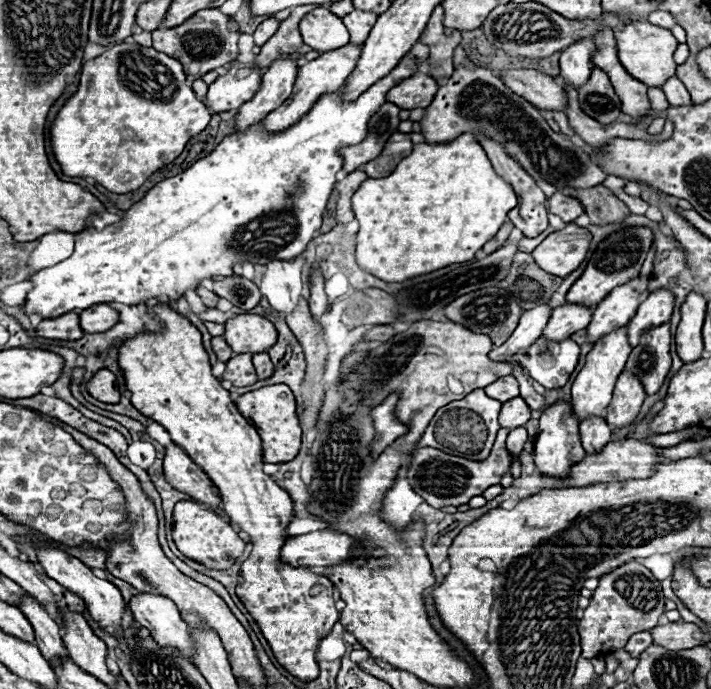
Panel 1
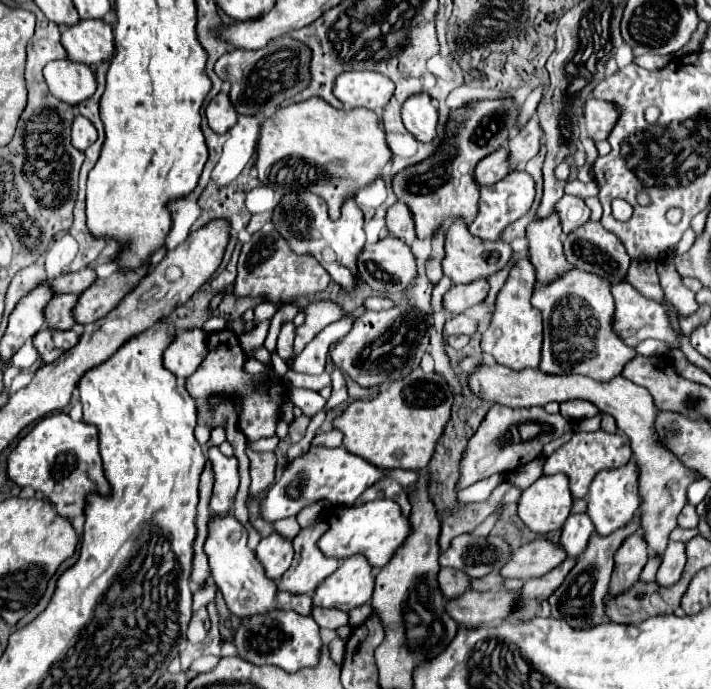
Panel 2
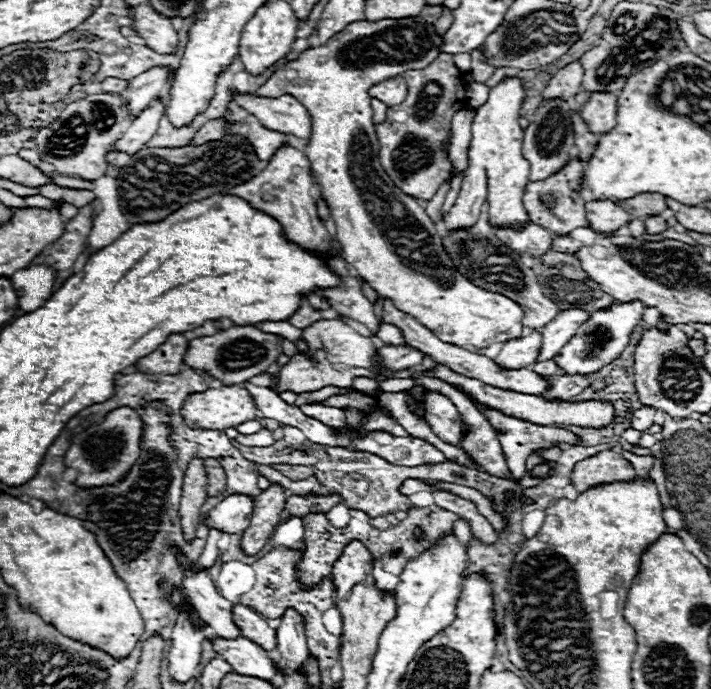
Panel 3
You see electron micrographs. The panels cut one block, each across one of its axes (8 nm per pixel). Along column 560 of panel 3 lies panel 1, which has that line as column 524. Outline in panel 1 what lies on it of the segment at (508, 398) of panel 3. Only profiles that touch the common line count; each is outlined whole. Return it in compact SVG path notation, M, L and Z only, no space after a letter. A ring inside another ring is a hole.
M520 396L502 404L502 412L500 412L502 428L514 430L518 426L524 426L528 420L530 420L530 408L526 406L526 402Z

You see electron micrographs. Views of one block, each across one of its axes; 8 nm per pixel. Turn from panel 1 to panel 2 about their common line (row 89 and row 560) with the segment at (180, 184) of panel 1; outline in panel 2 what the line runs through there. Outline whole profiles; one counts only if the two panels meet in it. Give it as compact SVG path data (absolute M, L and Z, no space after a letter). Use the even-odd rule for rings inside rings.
M372 500L366 502L362 506L348 506L348 508L340 508L334 506L330 508L330 518L326 518L330 522L330 530L324 534L324 538L320 538L318 546L326 556L332 558L348 558L352 554L366 554L368 562L374 568L382 568L386 566L392 556L396 554L396 550L404 544L404 540L410 536L412 532L412 524L410 518L402 514L400 506L394 500Z

